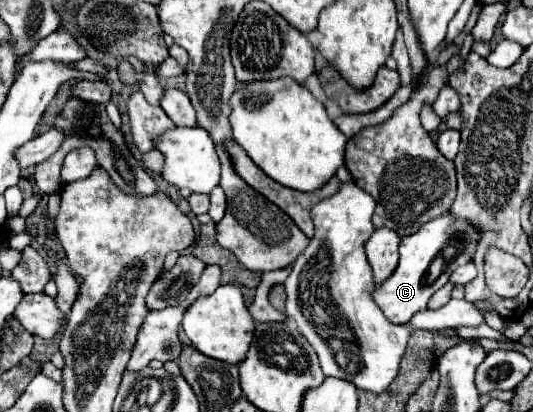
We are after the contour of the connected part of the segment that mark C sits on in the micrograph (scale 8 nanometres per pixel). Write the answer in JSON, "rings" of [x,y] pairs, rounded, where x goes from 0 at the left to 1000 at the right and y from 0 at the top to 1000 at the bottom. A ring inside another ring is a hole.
{"rings":[[[831,517],[831,522],[801,536],[797,551],[790,551],[782,566],[756,575],[749,592],[750,624],[741,663],[700,711],[704,735],[722,760],[722,769],[734,784],[752,789],[752,784],[764,784],[779,760],[797,755],[805,721],[842,682],[846,663],[861,643],[872,643],[887,629],[899,575],[902,570],[899,570],[895,551],[887,551],[884,541],[857,532],[854,522],[842,522],[842,517]],[[816,629],[827,633],[827,663],[820,672],[809,663],[809,643]]]}

